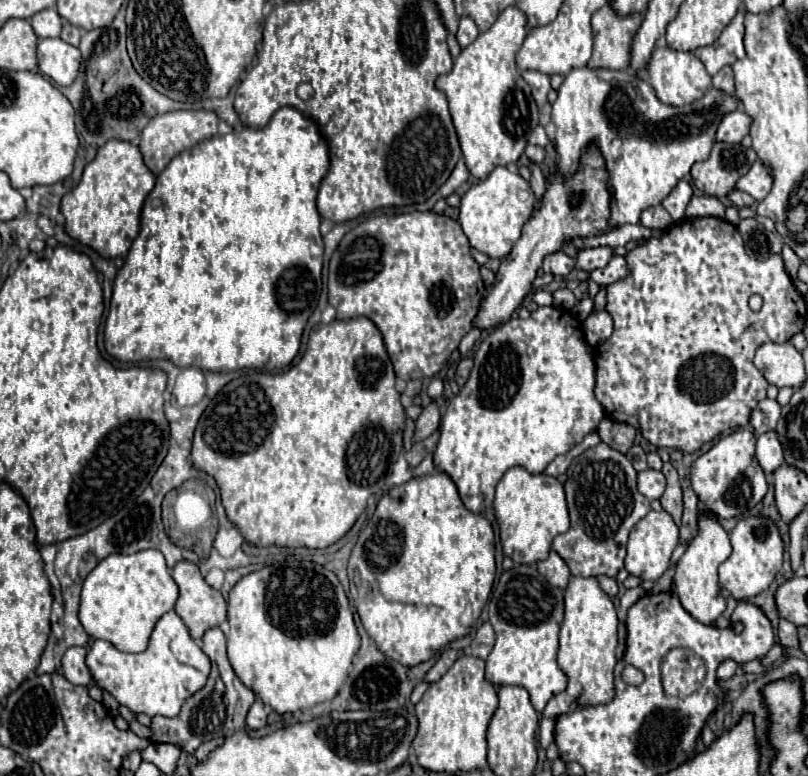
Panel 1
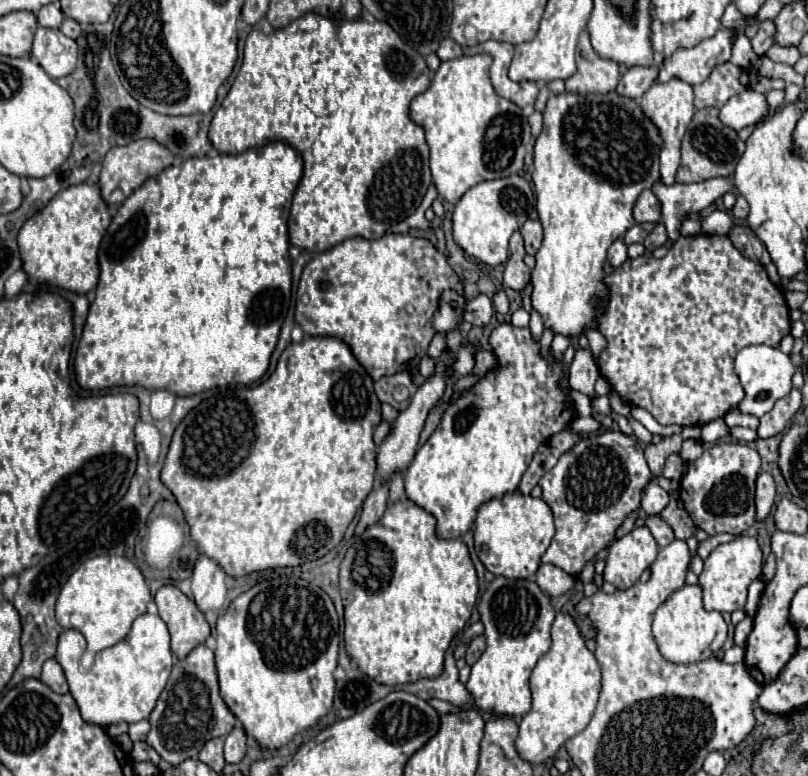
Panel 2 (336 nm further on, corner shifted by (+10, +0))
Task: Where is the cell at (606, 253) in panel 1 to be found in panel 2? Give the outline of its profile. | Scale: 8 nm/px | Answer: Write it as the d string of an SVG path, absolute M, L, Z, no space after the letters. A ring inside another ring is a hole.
M635 224L633 228L629 228L629 230L627 230L627 234L625 234L625 238L623 238L623 240L625 240L625 244L643 242L655 226L657 226L657 224Z

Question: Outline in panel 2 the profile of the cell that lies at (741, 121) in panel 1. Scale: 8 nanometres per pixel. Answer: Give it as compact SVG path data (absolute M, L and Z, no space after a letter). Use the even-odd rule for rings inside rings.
M747 88L745 92L733 96L723 108L721 108L721 122L725 122L725 126L733 128L733 130L741 130L745 126L751 126L755 122L759 122L765 112L767 112L767 100L765 94L759 94L751 88Z

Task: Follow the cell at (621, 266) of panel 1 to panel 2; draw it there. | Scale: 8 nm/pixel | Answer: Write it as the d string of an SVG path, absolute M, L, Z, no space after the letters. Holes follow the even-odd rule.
M617 238L617 240L611 244L607 260L609 260L609 264L611 264L613 268L621 266L621 264L627 260L627 244L623 242L623 238Z

